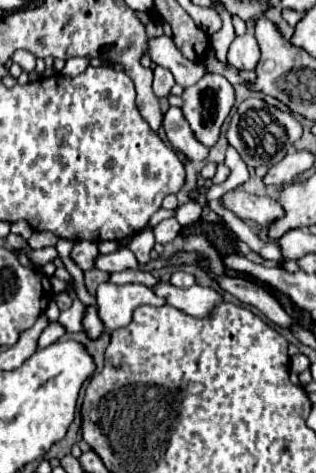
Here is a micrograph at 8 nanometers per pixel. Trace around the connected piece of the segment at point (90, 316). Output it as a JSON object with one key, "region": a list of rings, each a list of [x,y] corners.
{"region":[[[88,307],[86,309],[86,317],[84,317],[84,331],[90,339],[98,339],[104,333],[104,323],[98,317],[96,307]]]}

